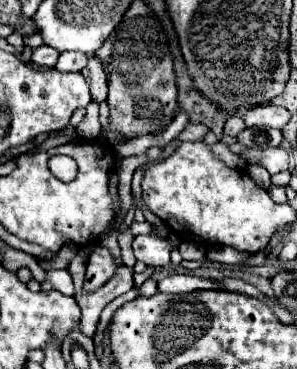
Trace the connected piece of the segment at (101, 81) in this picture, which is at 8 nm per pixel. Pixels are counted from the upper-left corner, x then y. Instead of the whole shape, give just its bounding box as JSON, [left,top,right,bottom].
[81,56,107,102]

